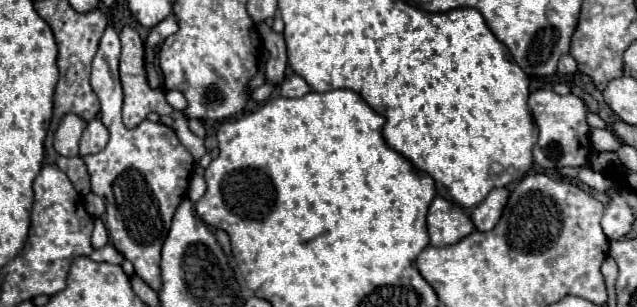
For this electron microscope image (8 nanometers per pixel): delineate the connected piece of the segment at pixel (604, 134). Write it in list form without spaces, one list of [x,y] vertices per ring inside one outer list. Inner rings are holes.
[[[590,129],[590,139],[592,139],[592,147],[596,151],[618,151],[620,141],[610,133],[610,129]]]

